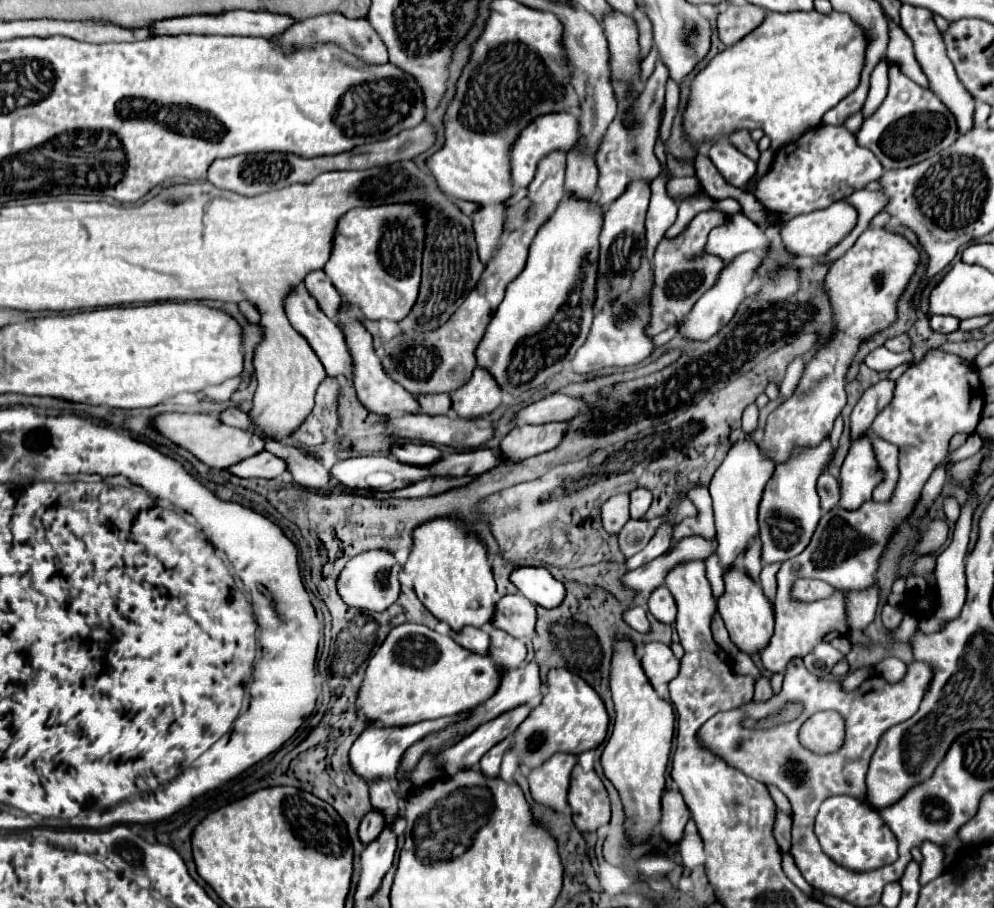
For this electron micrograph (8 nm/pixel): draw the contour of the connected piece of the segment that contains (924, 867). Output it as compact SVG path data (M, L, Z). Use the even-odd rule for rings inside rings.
M923 843L921 853L923 853L923 863L921 863L919 883L927 885L929 881L933 881L935 877L941 875L943 867L945 867L945 863L943 863L945 857L941 855L941 849L933 843Z

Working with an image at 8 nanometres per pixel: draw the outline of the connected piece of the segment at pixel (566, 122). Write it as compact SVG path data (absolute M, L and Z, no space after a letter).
M565 111L561 115L545 115L541 119L535 119L527 131L521 131L521 139L517 139L517 147L513 147L513 185L529 187L541 159L545 159L553 151L569 153L573 149L579 149L579 143L581 143L579 121L573 113Z

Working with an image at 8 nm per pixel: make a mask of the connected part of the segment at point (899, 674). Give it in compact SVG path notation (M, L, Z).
M889 657L889 659L881 661L881 663L875 667L875 671L877 671L885 681L889 681L889 683L899 683L899 681L905 677L905 673L907 673L907 665L905 665L903 661L895 659L895 657Z

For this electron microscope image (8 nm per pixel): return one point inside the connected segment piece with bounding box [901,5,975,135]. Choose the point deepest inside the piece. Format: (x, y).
(918, 23)

